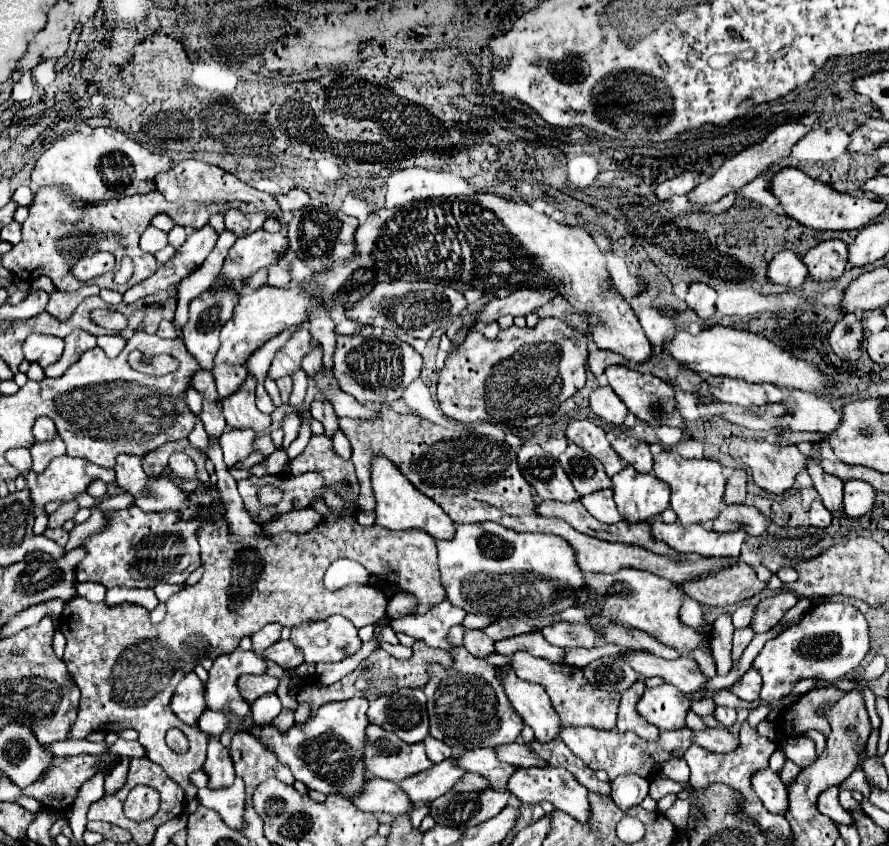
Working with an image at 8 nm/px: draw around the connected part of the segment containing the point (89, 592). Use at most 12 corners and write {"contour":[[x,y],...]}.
{"contour":[[78,582],[78,596],[102,602],[106,586],[98,582]]}

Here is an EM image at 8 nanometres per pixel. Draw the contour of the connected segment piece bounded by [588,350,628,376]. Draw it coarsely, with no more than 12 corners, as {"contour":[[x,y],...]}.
{"contour":[[592,350],[588,368],[600,376],[612,364],[628,364],[620,356],[604,350]]}

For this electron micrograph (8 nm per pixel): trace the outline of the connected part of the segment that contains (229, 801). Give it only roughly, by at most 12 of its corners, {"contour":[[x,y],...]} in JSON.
{"contour":[[244,782],[202,788],[198,798],[230,828],[242,830]]}

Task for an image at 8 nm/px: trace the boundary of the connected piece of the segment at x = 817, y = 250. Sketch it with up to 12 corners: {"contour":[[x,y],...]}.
{"contour":[[822,240],[804,254],[814,280],[836,280],[846,270],[848,246]]}

